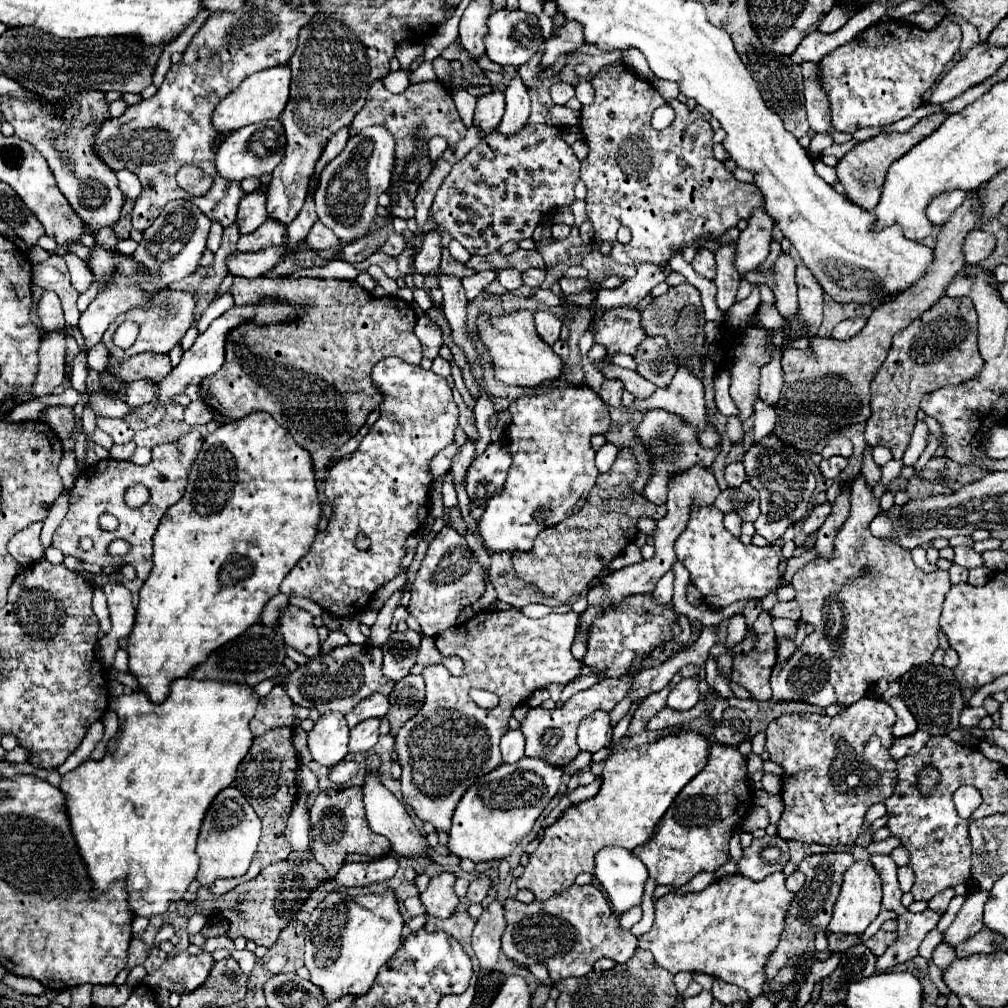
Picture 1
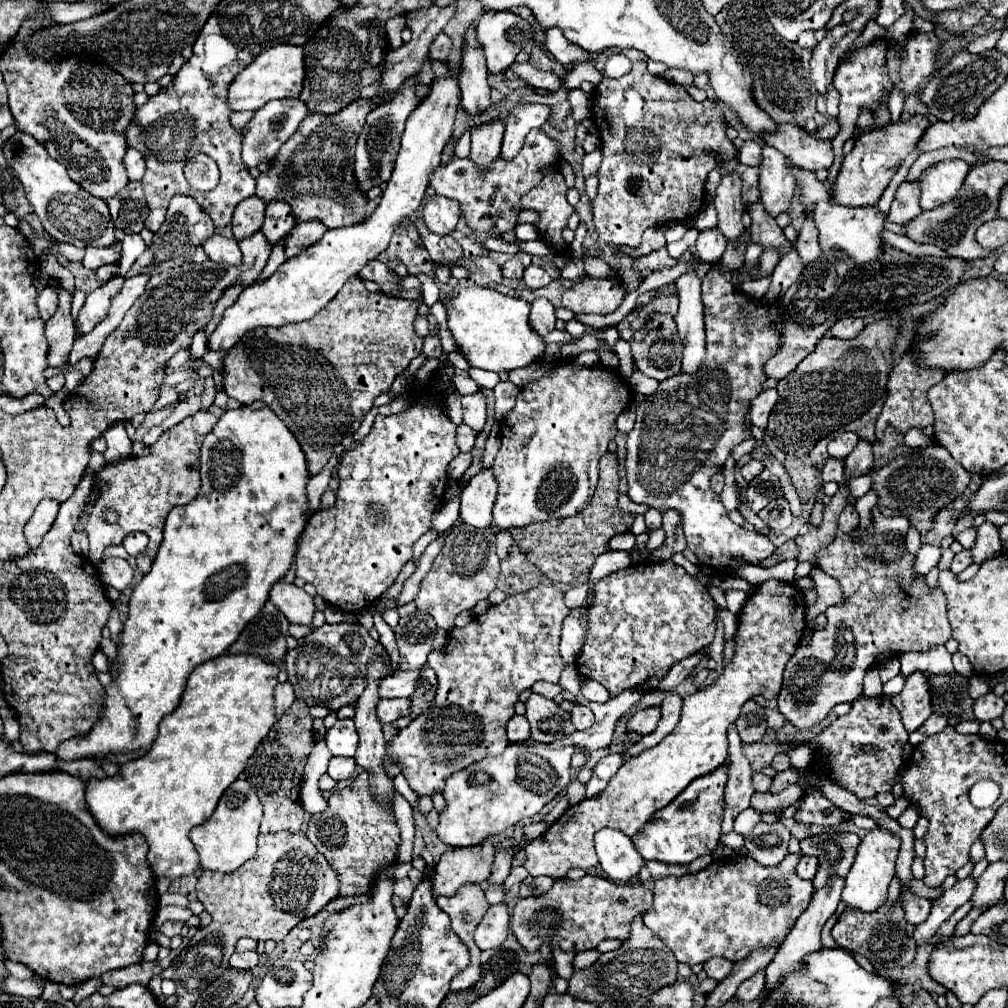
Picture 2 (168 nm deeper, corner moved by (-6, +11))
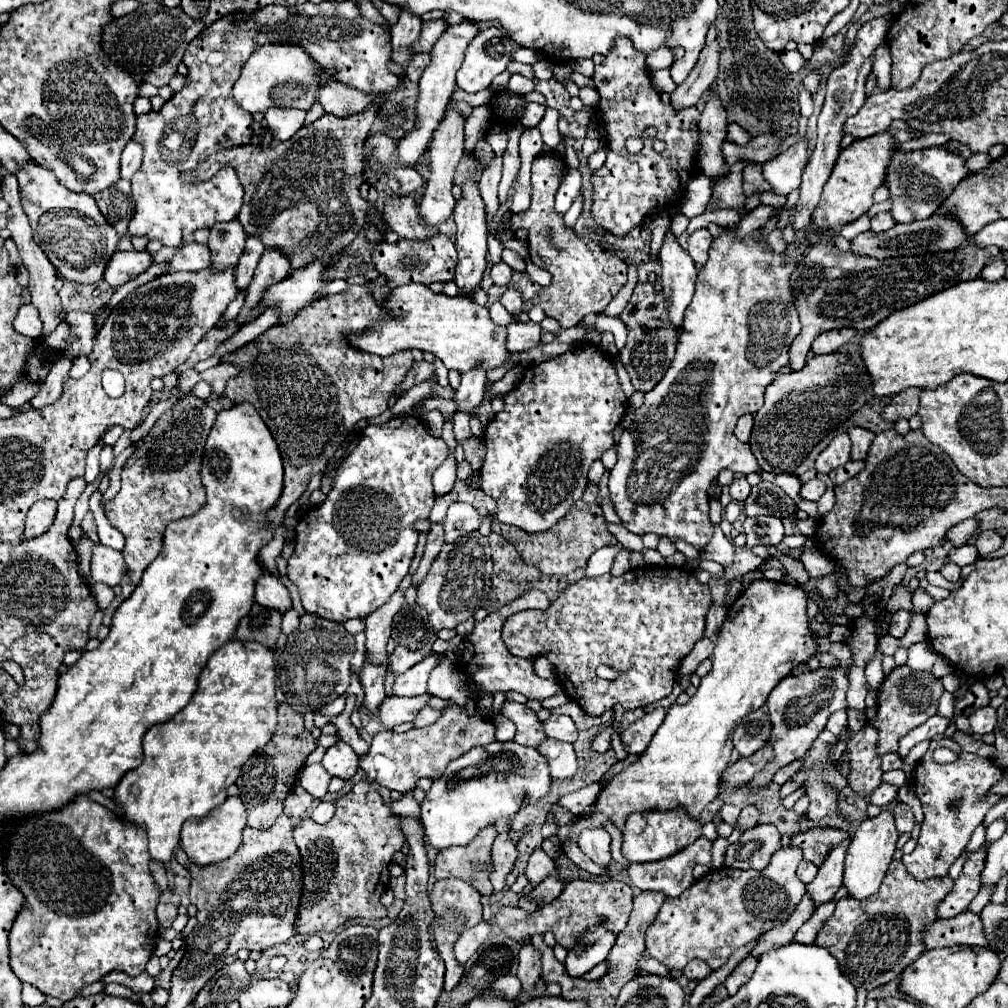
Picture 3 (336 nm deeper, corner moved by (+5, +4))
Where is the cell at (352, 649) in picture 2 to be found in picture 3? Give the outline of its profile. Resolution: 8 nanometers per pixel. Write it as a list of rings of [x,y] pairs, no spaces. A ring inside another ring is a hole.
[[[303,614],[297,630],[287,636],[287,648],[275,654],[275,670],[287,704],[301,714],[319,712],[325,704],[345,694],[351,682],[349,662],[353,652],[355,638],[343,628],[343,624]]]

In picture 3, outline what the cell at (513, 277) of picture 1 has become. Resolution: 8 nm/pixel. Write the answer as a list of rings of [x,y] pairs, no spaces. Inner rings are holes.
[[[499,262],[491,268],[491,278],[497,286],[507,286],[511,282],[511,276],[513,276],[513,270],[505,262]]]

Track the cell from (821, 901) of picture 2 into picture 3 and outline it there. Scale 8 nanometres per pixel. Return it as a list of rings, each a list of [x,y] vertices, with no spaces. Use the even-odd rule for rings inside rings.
[[[847,838],[845,842],[839,842],[829,852],[829,856],[819,866],[819,872],[817,872],[815,880],[807,886],[811,898],[815,900],[817,906],[821,906],[823,902],[829,902],[835,896],[835,892],[841,888],[841,884],[843,884],[843,868],[845,868],[843,862],[845,862],[849,842],[851,842],[851,838]]]

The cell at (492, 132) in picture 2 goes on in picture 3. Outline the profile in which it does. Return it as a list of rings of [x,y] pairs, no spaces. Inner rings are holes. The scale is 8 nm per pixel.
[[[469,180],[463,186],[463,198],[457,202],[453,218],[457,222],[457,240],[455,246],[459,250],[459,262],[457,262],[457,274],[455,274],[455,284],[459,286],[461,294],[465,298],[473,296],[473,290],[479,288],[481,280],[483,280],[483,272],[485,272],[485,254],[487,254],[487,222],[485,222],[485,206],[483,206],[483,198],[479,194],[479,188],[473,180]]]

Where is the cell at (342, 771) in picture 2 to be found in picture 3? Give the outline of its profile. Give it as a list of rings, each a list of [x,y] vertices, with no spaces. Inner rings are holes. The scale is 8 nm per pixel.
[[[305,764],[297,774],[297,784],[305,788],[315,800],[321,800],[327,794],[327,786],[331,776],[325,772],[321,764]]]

